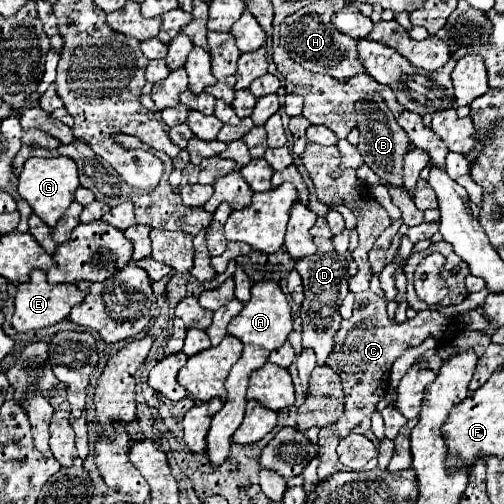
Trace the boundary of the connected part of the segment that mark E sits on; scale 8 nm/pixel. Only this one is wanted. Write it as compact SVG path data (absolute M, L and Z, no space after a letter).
M33 270L31 280L17 286L15 314L13 314L11 324L17 332L27 332L27 330L33 330L33 328L53 326L59 320L67 318L71 308L75 304L81 304L81 300L85 300L85 294L75 284L49 284L43 270Z

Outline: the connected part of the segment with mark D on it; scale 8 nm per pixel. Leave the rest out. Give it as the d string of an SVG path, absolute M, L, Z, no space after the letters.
M315 252L311 256L295 260L295 268L301 274L305 288L305 300L299 312L303 320L303 348L313 348L317 354L317 364L325 366L333 352L335 336L343 320L339 314L339 306L347 296L347 282L349 282L347 260L337 252Z

